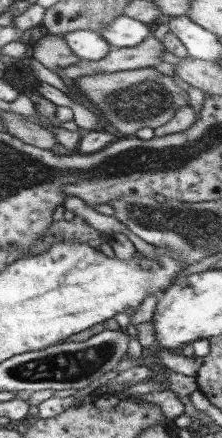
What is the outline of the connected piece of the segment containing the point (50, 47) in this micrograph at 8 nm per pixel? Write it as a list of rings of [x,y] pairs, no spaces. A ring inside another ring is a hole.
[[[45,34],[34,42],[31,48],[32,58],[51,72],[62,70],[79,60],[70,52],[67,42],[60,36]]]

